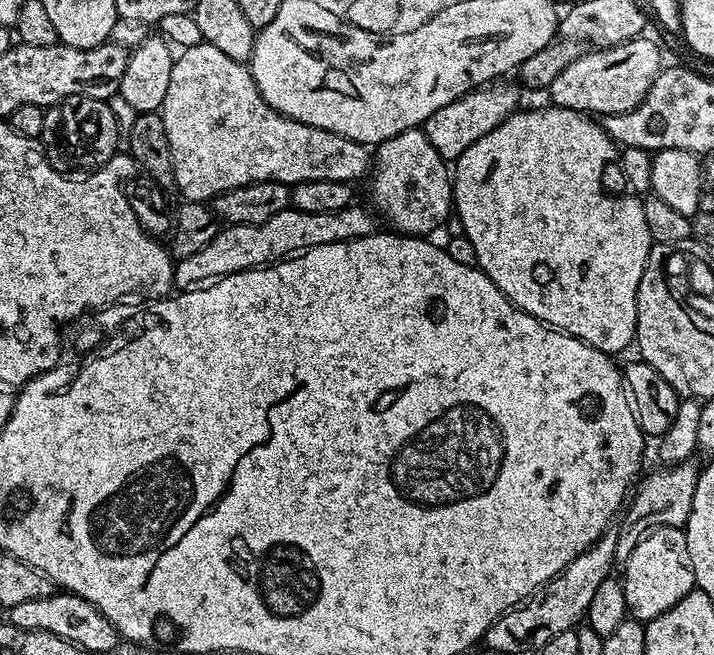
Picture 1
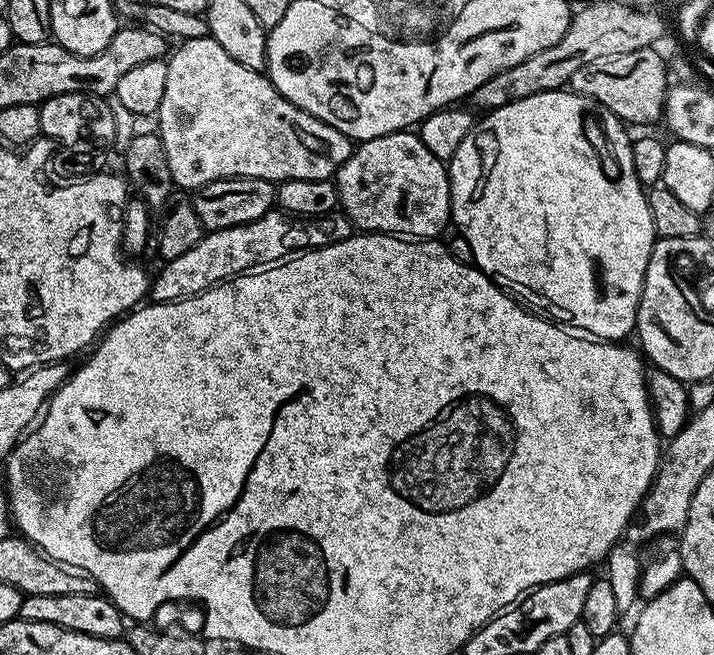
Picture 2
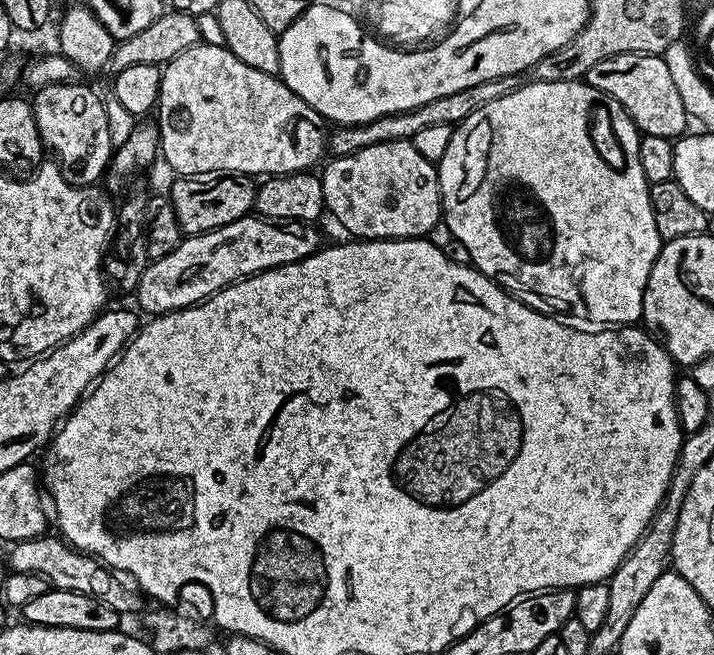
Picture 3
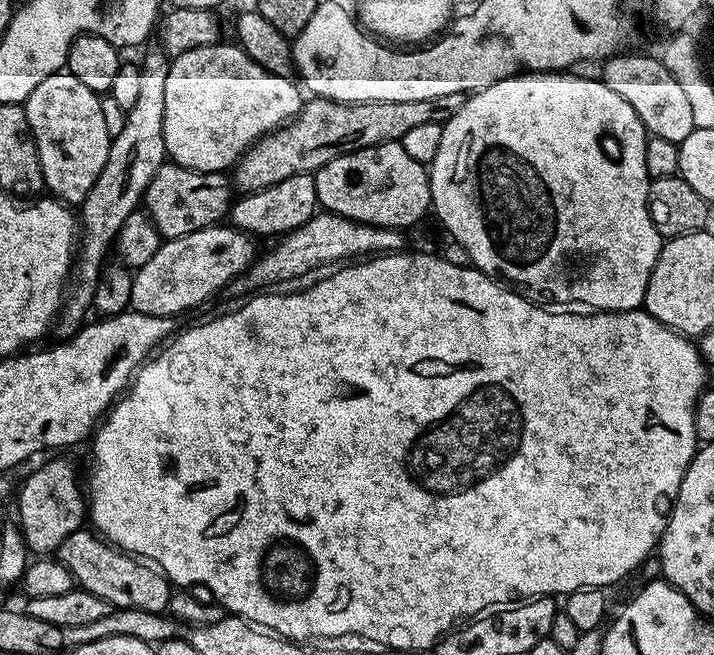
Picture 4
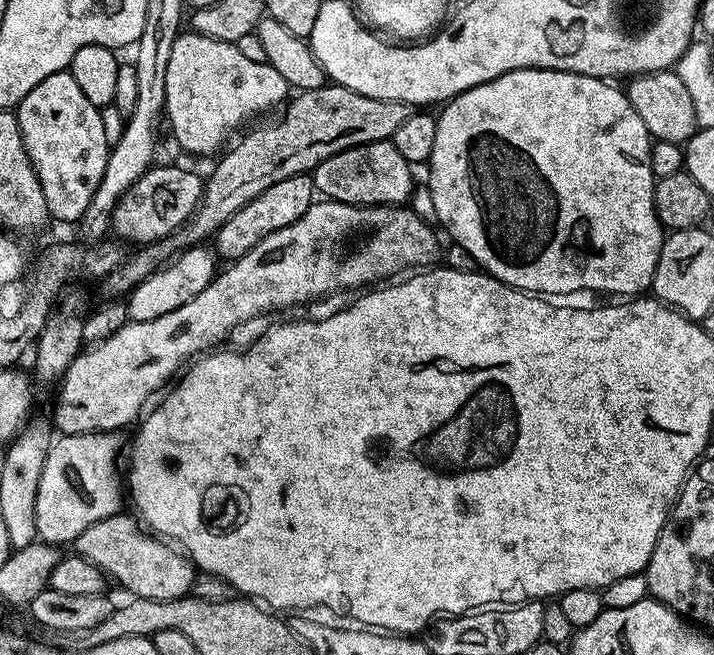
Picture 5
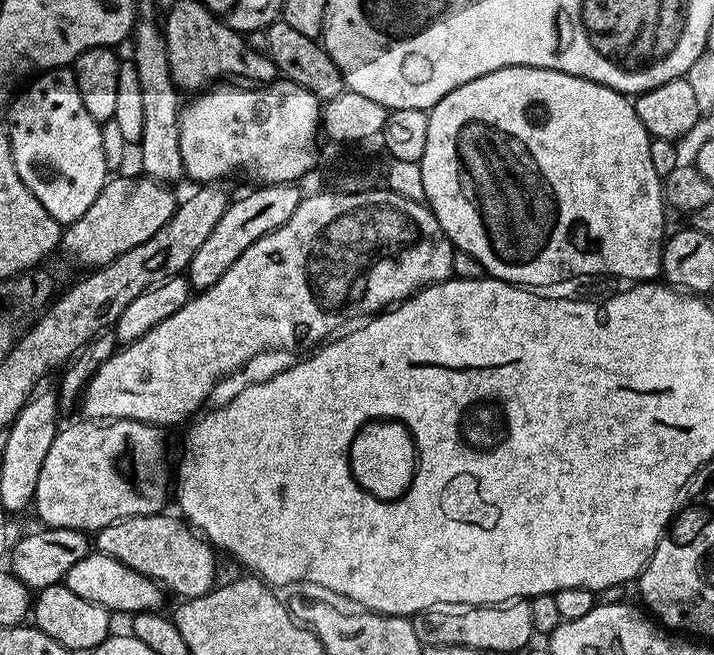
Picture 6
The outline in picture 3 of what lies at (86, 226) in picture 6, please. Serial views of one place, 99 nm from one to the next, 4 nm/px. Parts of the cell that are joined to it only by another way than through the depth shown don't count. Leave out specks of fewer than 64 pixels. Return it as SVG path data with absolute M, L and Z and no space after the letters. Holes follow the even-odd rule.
M212 172L208 176L182 176L173 179L169 203L175 210L185 236L218 230L249 215L256 204L257 181L241 172Z

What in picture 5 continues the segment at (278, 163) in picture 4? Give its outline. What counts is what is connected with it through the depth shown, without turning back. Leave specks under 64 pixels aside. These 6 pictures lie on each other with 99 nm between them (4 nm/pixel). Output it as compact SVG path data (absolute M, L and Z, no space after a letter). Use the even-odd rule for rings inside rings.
M325 82L314 90L300 92L297 97L296 101L293 99L283 109L284 120L276 120L273 124L254 129L236 145L233 143L215 161L216 169L206 176L200 205L190 219L164 239L135 249L138 251L134 250L127 260L101 281L105 297L120 298L127 295L150 274L167 265L178 253L211 241L216 231L235 212L242 210L246 202L254 202L258 194L270 190L270 186L275 186L277 182L312 174L326 158L340 151L379 140L391 141L394 130L398 130L398 126L402 126L402 122L406 122L406 118L410 118L414 111L413 105L401 100L370 98L366 94L358 94L346 86L331 82Z

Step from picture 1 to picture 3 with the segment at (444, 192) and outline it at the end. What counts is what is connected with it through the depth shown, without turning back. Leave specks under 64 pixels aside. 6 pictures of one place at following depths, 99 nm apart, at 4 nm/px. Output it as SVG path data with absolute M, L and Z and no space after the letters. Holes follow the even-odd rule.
M409 140L376 143L352 155L333 157L320 177L327 213L355 239L389 240L417 239L429 235L443 215L440 176L437 165L414 149Z

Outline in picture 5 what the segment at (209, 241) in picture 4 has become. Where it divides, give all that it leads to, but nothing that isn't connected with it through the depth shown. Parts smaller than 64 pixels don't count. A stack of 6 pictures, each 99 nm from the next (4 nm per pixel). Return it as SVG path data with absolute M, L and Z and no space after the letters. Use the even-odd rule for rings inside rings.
M208 246L187 248L174 256L166 266L157 269L142 283L133 288L126 296L128 319L134 322L150 322L154 318L162 318L162 314L170 314L170 310L178 310L178 306L186 306L190 298L198 298L206 286L218 275L217 257Z

